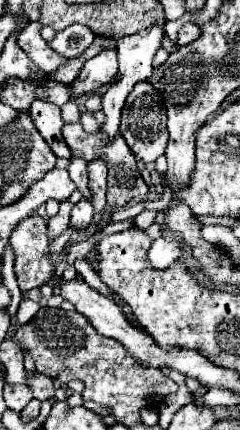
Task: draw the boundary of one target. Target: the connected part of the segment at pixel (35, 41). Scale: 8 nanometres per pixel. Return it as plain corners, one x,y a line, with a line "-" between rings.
30,22
18,36
20,48
28,54
28,58
46,74
52,76
60,66
70,62
72,58
66,58
58,54
42,36
40,36
42,24
40,22

